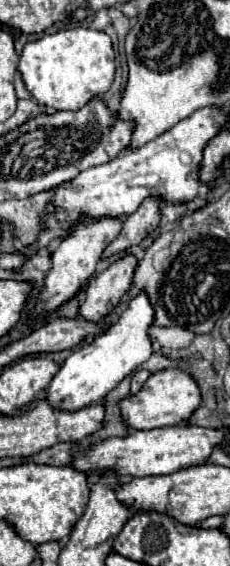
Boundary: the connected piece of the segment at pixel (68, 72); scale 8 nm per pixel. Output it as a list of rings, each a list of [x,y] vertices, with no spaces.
[[[71,27],[27,43],[19,59],[19,71],[27,91],[39,105],[59,111],[77,111],[89,99],[107,91],[113,83],[115,53],[107,33],[87,27]]]

